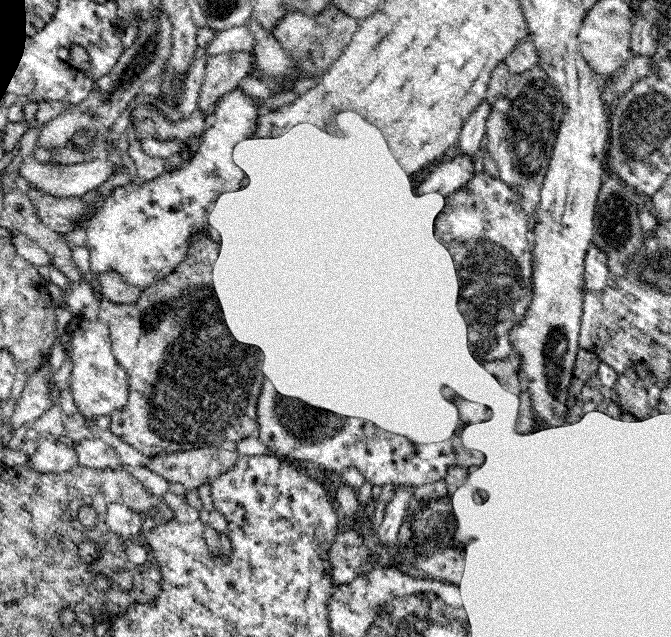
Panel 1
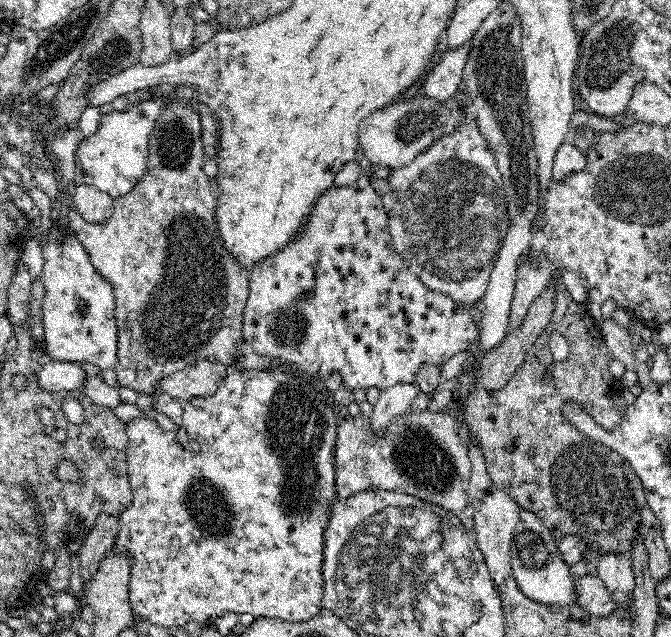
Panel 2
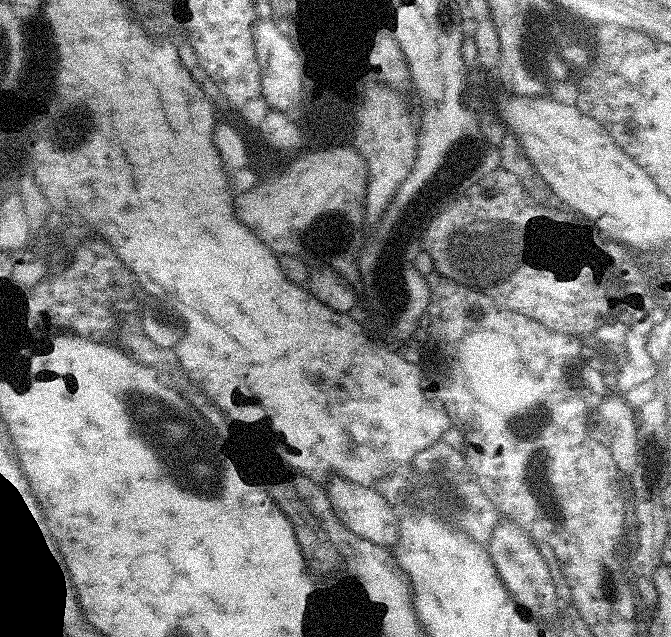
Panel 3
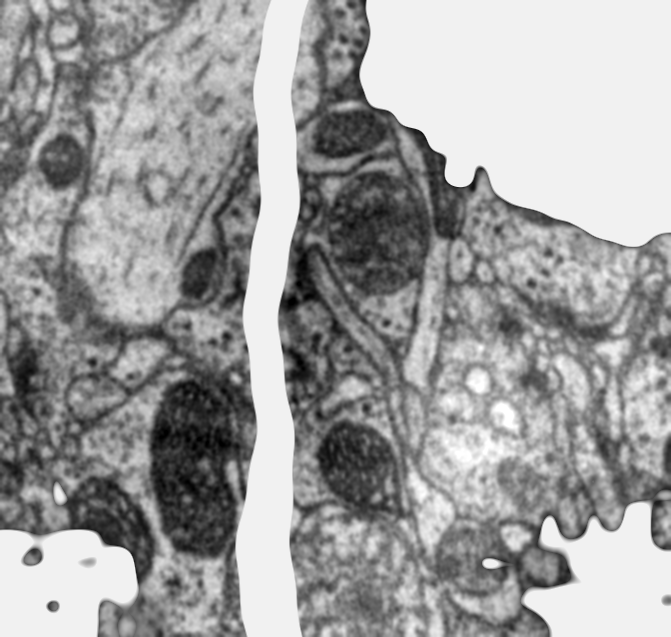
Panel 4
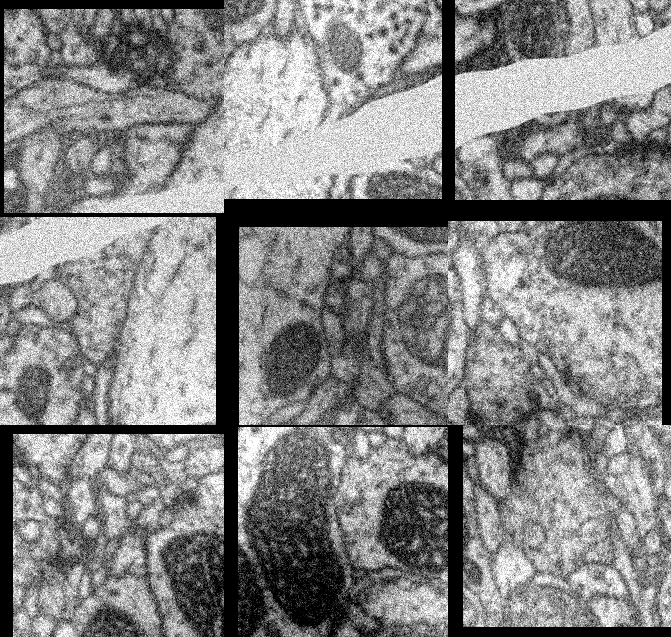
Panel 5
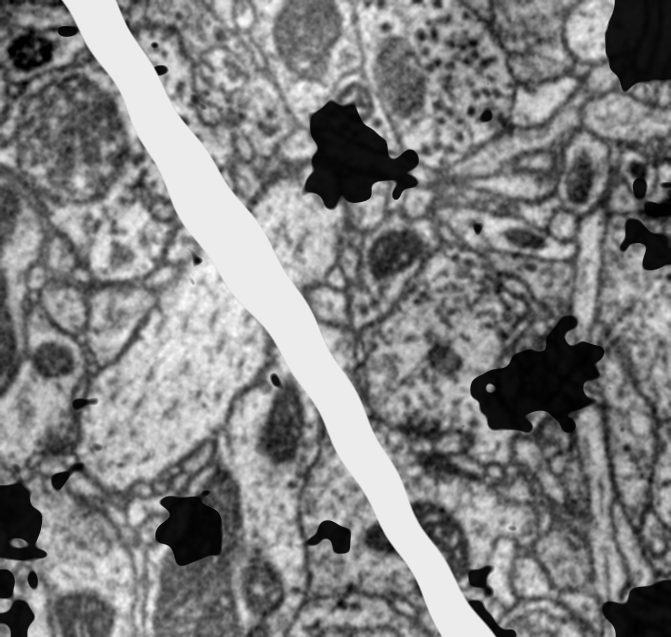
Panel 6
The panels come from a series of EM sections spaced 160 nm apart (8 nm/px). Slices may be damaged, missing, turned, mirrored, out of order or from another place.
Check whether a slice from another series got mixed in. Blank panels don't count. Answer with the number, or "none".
3

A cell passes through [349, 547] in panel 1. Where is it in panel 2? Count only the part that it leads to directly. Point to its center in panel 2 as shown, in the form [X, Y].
[421, 455]

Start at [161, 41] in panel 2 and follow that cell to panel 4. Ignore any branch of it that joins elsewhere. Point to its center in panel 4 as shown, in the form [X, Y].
[28, 80]

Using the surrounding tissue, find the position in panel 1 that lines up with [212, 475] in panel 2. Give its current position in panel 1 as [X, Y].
[232, 551]

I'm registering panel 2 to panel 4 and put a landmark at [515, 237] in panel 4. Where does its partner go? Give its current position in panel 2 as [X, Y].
[593, 235]

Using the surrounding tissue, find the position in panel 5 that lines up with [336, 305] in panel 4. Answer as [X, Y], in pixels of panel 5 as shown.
[398, 386]

